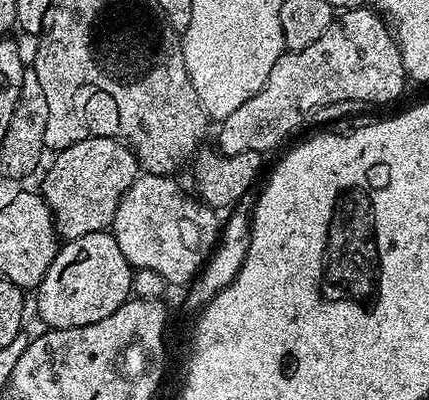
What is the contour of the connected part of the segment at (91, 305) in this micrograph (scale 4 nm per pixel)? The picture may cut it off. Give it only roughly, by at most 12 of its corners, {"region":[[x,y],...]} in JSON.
{"region":[[112,231],[57,249],[37,285],[46,329],[115,314],[133,265]]}

